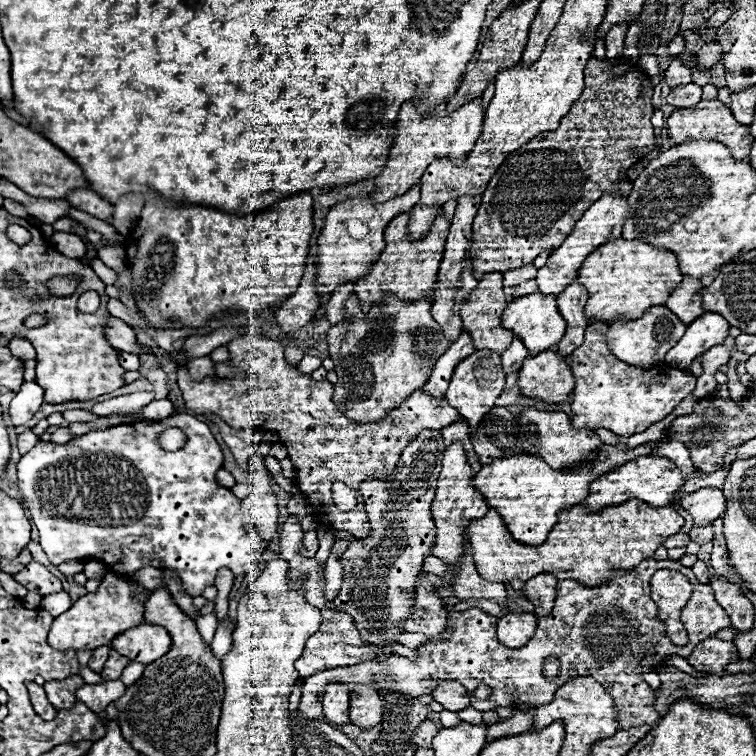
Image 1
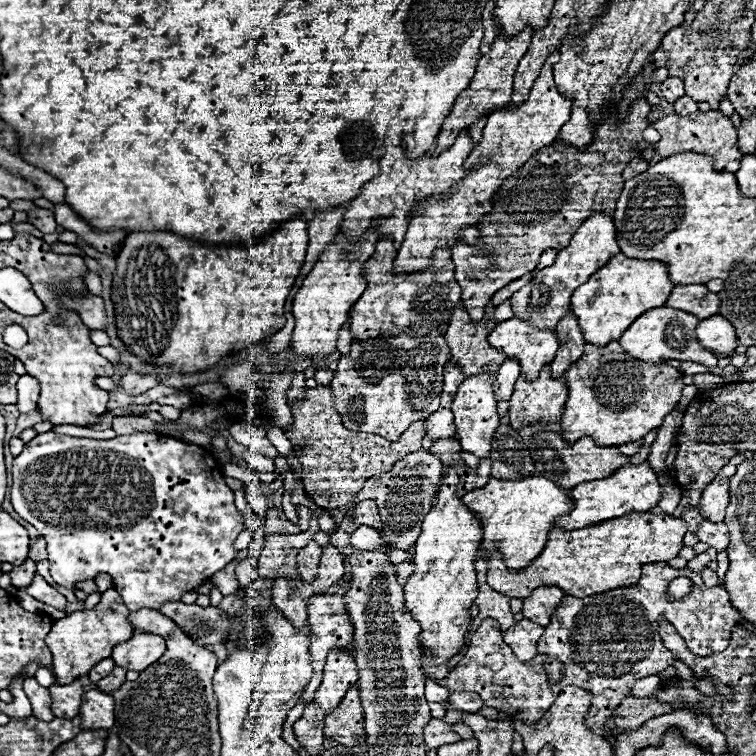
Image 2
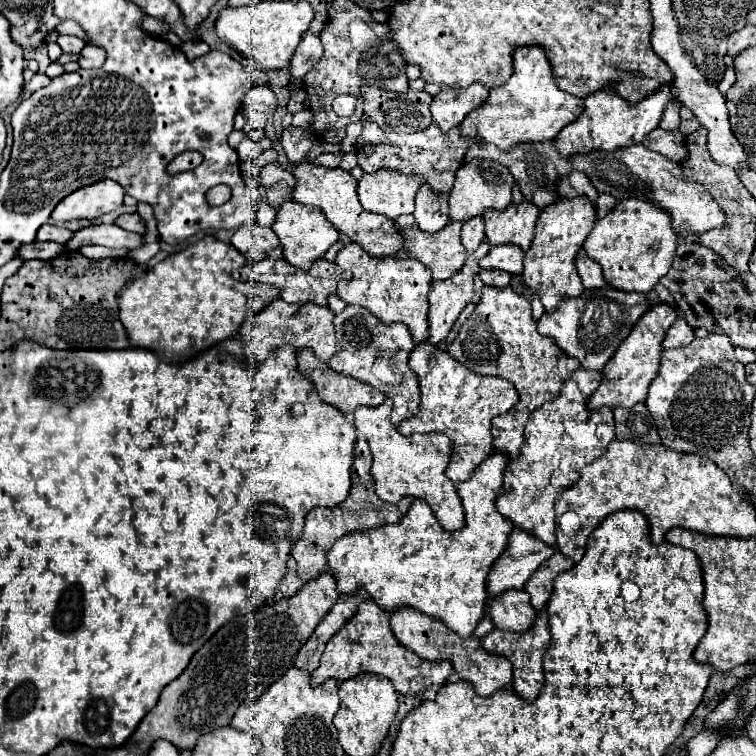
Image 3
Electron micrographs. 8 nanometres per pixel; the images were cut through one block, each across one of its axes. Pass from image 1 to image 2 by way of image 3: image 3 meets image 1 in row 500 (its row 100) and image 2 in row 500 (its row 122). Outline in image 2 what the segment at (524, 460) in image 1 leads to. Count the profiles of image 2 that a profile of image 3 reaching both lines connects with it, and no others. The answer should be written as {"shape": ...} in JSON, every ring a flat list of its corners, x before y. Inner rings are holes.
{"shape":[[538,474,516,482,490,478,484,488,464,494,462,502,476,514,476,518,480,518,484,528,480,542,484,558,500,552,510,572,524,570,534,558,540,556,542,548,546,546,548,532,552,530,554,516,560,516,572,508,572,504,568,504,568,492,560,490,554,482]]}

